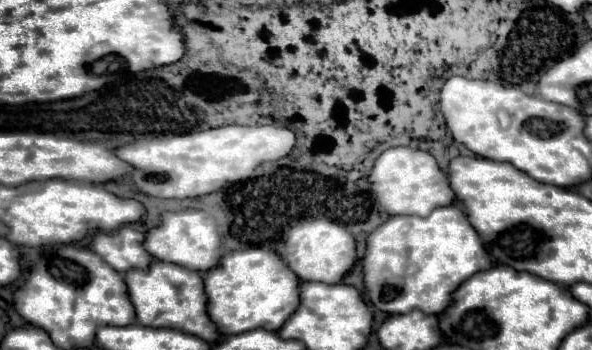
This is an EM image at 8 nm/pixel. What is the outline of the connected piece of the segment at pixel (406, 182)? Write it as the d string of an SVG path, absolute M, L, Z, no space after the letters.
M397 146L385 150L369 176L371 190L377 196L379 208L389 214L415 214L415 216L427 216L431 210L439 206L451 206L455 200L455 194L449 186L447 174L439 168L433 154L419 150L419 148L407 148Z

